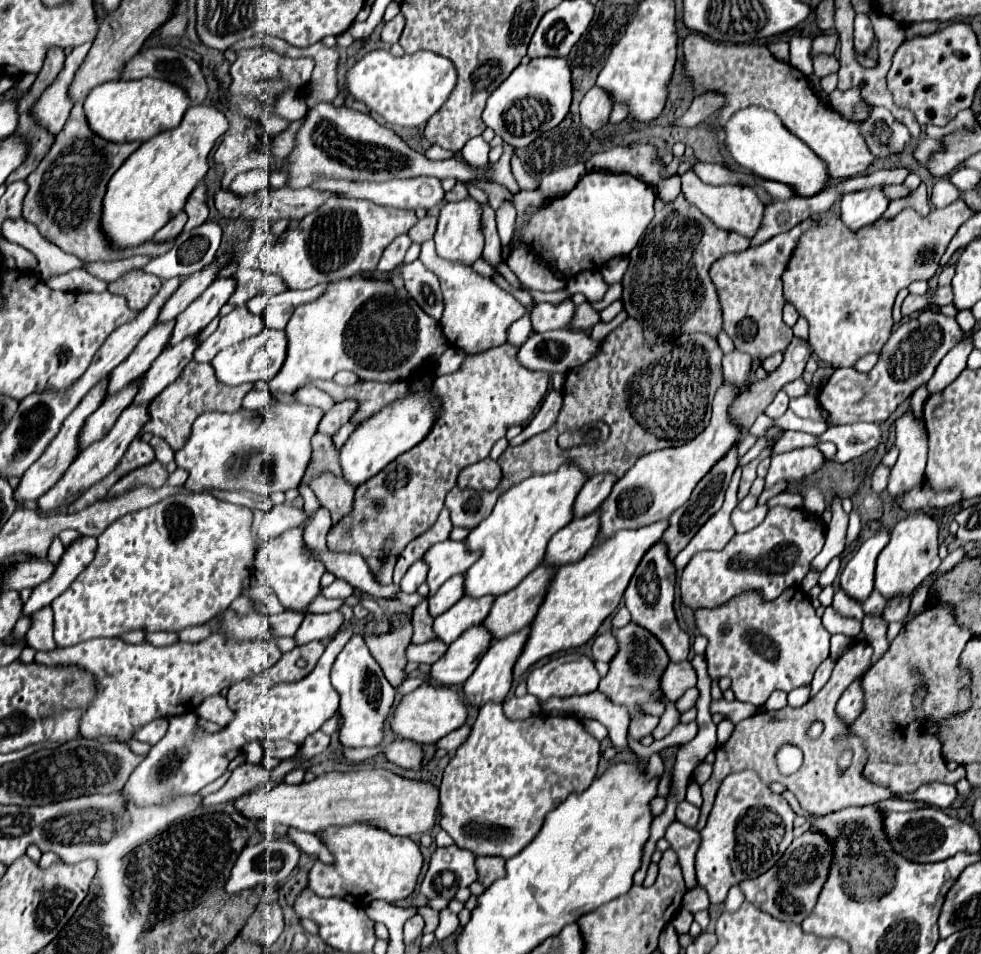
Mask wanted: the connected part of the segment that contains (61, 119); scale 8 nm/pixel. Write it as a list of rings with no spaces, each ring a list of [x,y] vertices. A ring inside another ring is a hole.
[[[85,42],[71,50],[71,54],[65,60],[65,68],[63,68],[61,76],[57,76],[57,80],[45,90],[45,94],[39,98],[39,102],[33,108],[39,124],[45,126],[53,134],[61,132],[61,128],[65,126],[67,116],[73,108],[73,100],[69,96],[69,86],[73,82],[77,68],[85,60],[89,48],[91,48],[91,42]]]

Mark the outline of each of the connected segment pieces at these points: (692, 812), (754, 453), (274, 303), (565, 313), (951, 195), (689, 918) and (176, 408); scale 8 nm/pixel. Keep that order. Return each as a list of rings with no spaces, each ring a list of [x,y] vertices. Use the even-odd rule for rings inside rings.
[[[687,800],[679,802],[677,804],[677,820],[689,828],[695,828],[697,826],[697,820],[699,820],[699,808],[695,808],[693,804],[689,804]]]
[[[765,436],[757,438],[757,442],[751,446],[751,450],[749,450],[743,458],[739,458],[739,466],[745,466],[745,464],[749,464],[753,458],[757,458],[759,452],[761,452],[765,446],[767,446],[767,438],[765,438]]]
[[[319,284],[315,288],[309,290],[289,290],[283,294],[277,294],[277,298],[269,298],[261,318],[265,322],[267,328],[275,328],[275,330],[283,330],[293,314],[293,310],[299,304],[307,304],[311,300],[317,300],[317,296],[321,296],[325,292],[327,284]]]
[[[570,298],[557,305],[549,302],[534,305],[530,312],[533,330],[542,333],[553,328],[565,328],[573,318],[573,308],[575,306]]]
[[[947,178],[937,180],[937,184],[933,188],[933,194],[930,197],[932,207],[936,209],[945,208],[955,200],[959,200],[959,190]]]
[[[681,908],[681,910],[679,910],[679,914],[677,914],[677,918],[673,920],[673,928],[675,928],[677,936],[687,934],[687,932],[689,932],[691,922],[693,922],[693,914],[691,914],[691,912],[687,912],[685,908]]]
[[[191,360],[185,370],[181,372],[181,376],[169,384],[169,388],[165,388],[165,392],[161,392],[161,396],[157,396],[157,400],[153,400],[149,414],[151,420],[143,426],[143,432],[151,432],[155,436],[165,438],[173,450],[179,450],[185,440],[189,438],[191,432],[191,424],[193,420],[201,414],[201,412],[237,412],[241,408],[241,400],[243,396],[253,388],[253,384],[241,384],[241,386],[225,386],[215,378],[213,366],[211,364],[199,364],[195,360]]]

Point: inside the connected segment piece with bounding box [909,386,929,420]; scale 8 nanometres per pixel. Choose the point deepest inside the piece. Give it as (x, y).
(920, 396)

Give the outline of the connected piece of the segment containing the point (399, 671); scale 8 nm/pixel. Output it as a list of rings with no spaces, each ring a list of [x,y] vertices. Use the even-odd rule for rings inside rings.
[[[399,616],[399,620],[403,622],[403,626],[393,628],[389,634],[383,634],[383,636],[369,636],[375,622],[369,622],[367,630],[365,630],[367,632],[365,642],[369,646],[369,652],[379,662],[385,678],[389,680],[389,684],[393,688],[397,688],[407,676],[405,674],[405,666],[407,666],[405,648],[411,644],[411,636],[413,636],[413,628],[407,622],[407,618]]]

